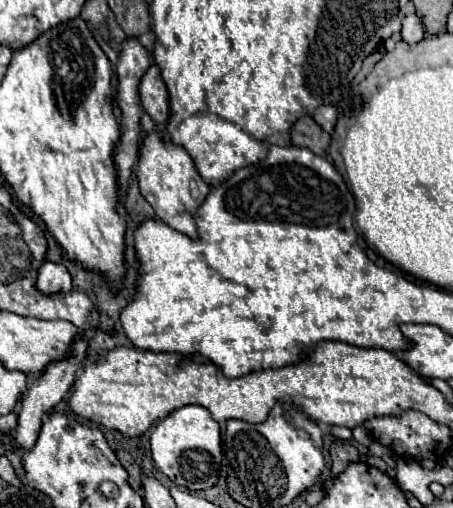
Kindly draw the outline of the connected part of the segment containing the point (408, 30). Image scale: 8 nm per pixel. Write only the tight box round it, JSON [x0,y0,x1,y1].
[401,16,425,44]

